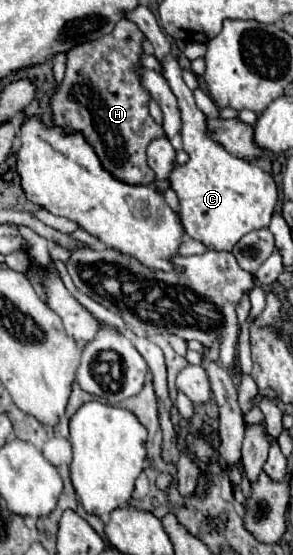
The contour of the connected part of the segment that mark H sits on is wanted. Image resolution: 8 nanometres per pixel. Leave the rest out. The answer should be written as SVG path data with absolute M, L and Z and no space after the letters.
M119 20L111 34L79 44L67 52L67 72L51 96L53 124L69 134L83 134L101 160L101 166L125 184L153 184L145 150L151 140L163 138L163 128L149 114L149 92L141 88L135 74L139 64L143 32L129 20Z

